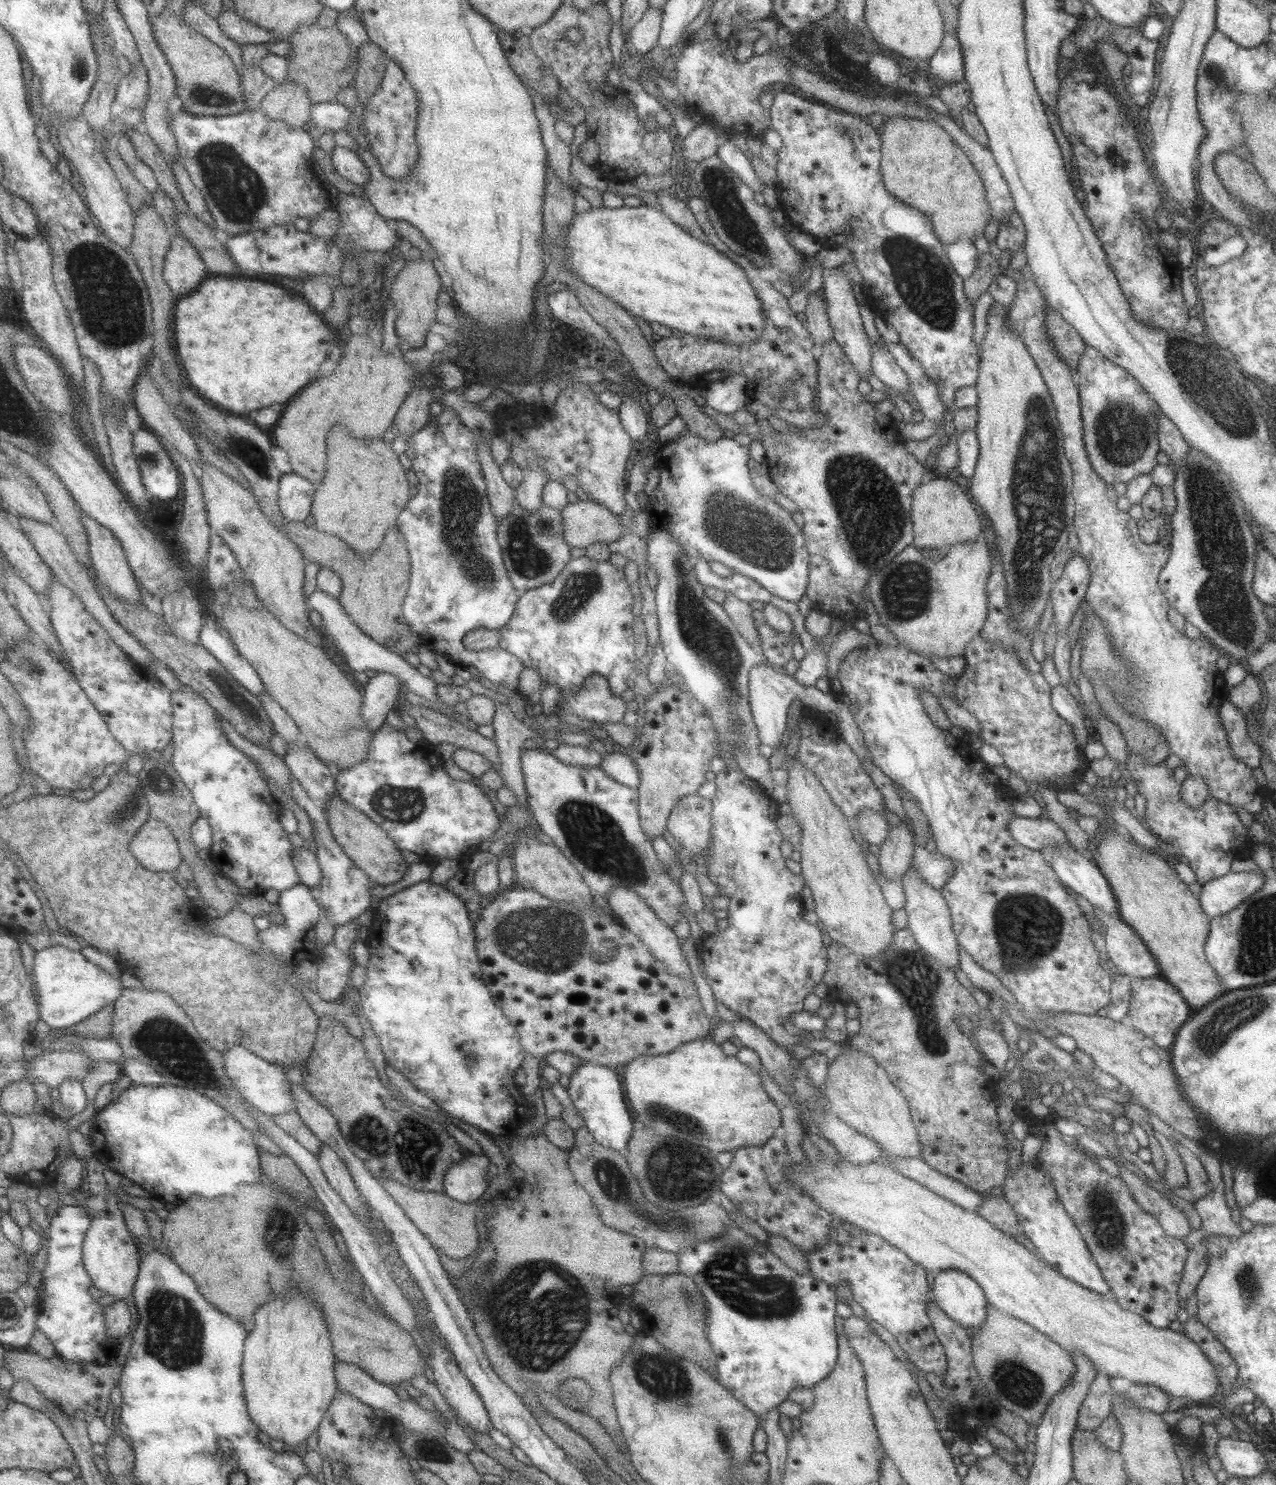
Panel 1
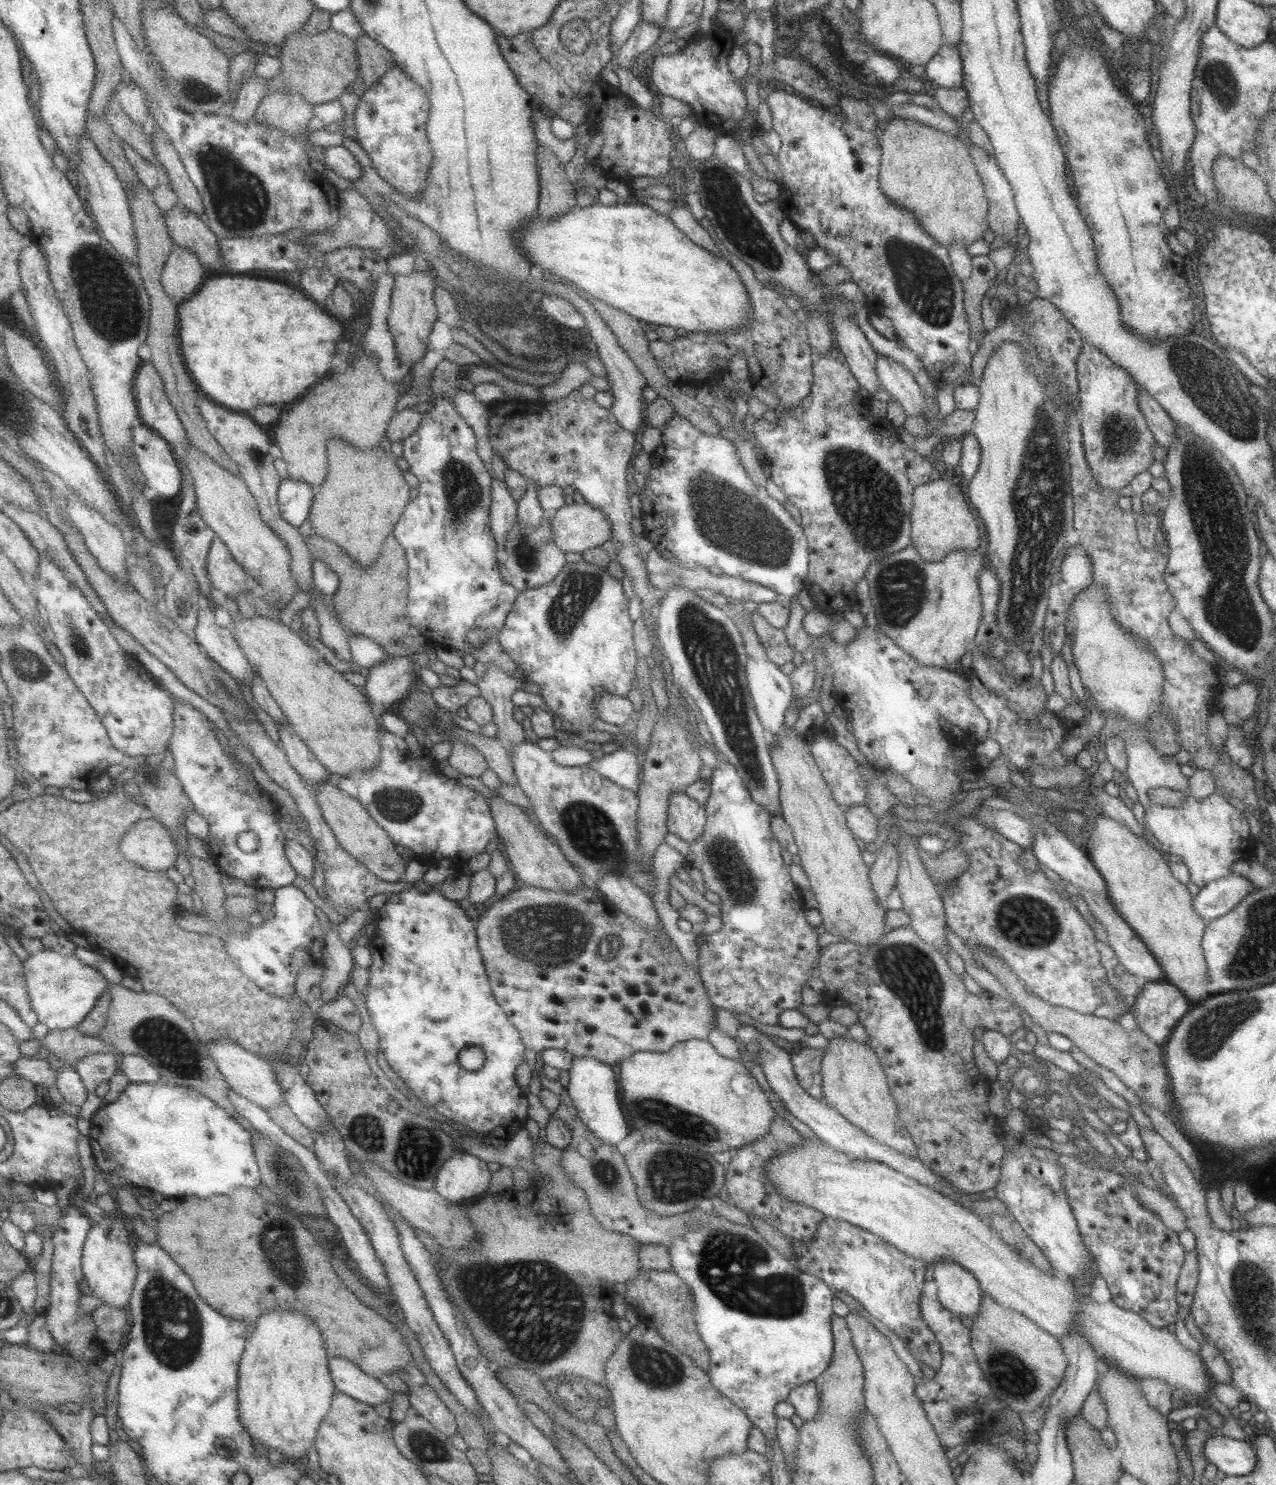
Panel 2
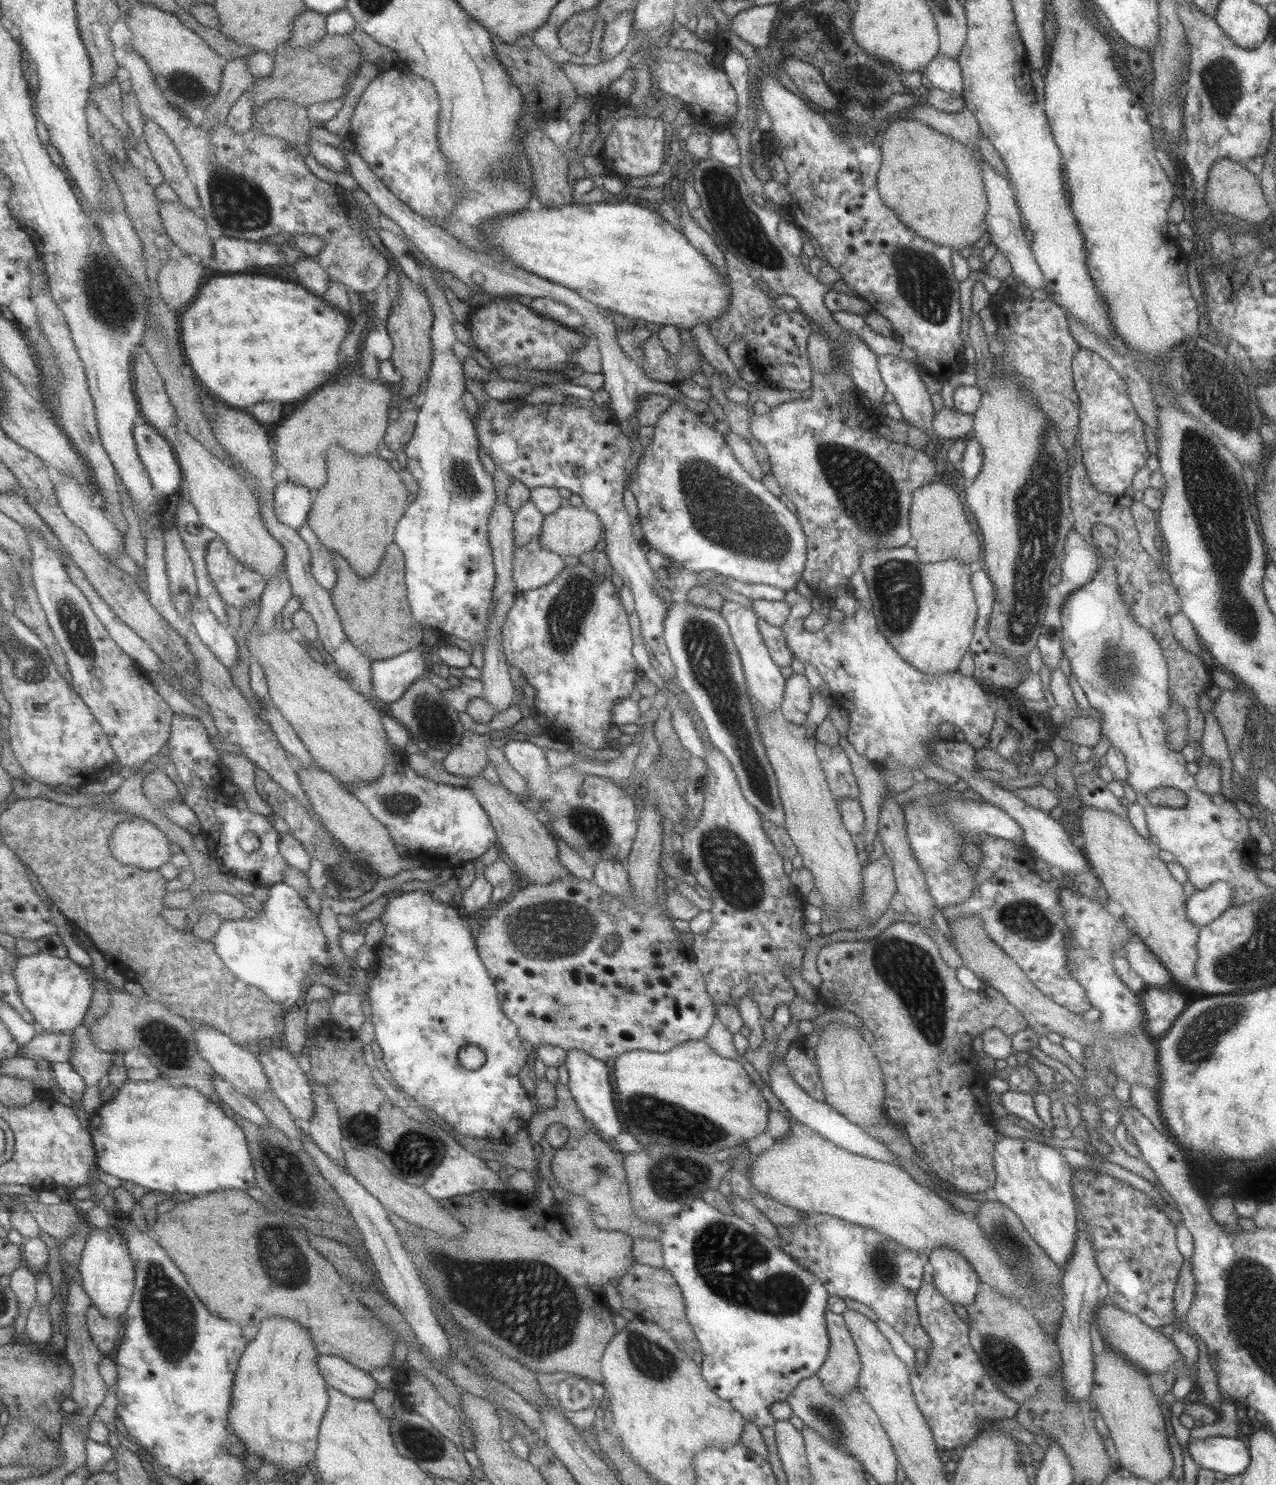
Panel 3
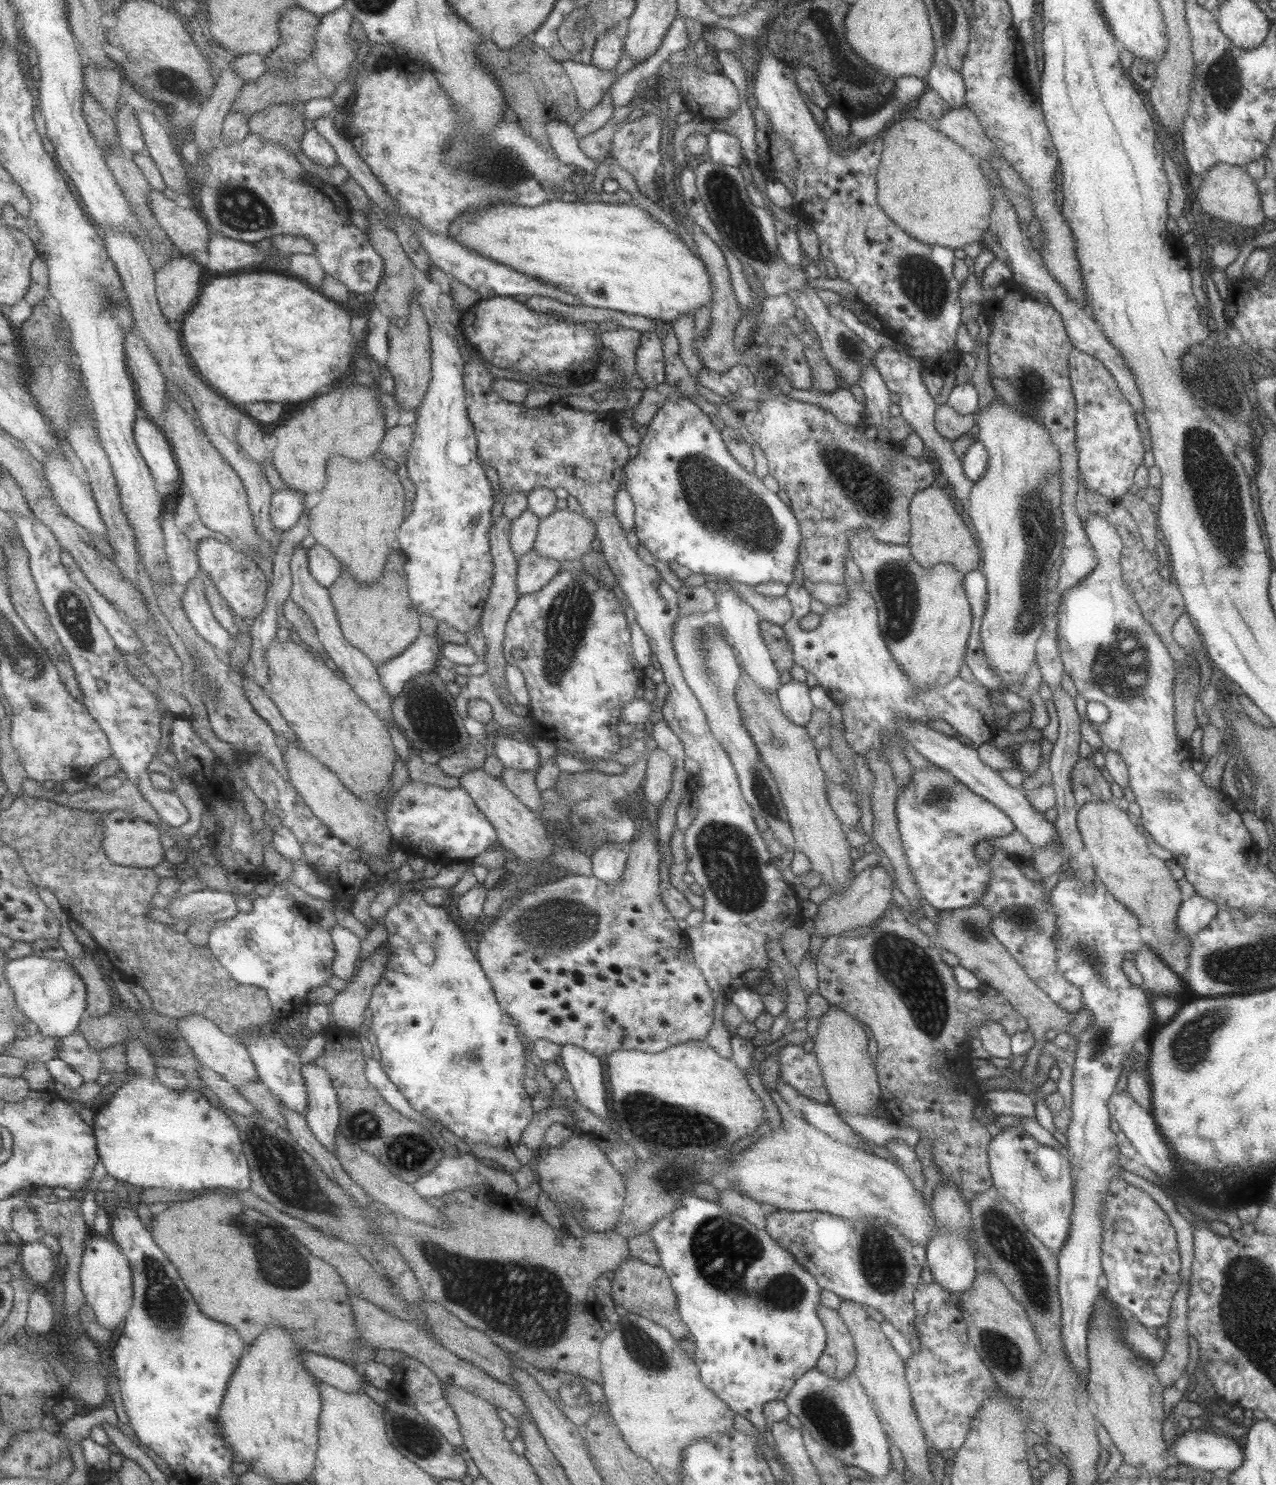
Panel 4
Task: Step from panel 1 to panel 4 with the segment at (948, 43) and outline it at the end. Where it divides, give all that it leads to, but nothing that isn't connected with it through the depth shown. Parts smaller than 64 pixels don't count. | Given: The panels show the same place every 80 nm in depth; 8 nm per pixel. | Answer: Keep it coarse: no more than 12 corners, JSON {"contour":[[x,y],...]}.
{"contour":[[935,64],[927,71],[926,89],[948,108],[965,106],[960,72]]}

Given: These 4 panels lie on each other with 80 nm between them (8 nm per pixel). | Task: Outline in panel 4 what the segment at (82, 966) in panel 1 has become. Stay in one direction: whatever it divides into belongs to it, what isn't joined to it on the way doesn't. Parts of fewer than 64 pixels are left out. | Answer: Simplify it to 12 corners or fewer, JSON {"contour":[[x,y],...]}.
{"contour":[[36,955],[5,970],[45,1036],[77,1032],[88,986],[71,962]]}

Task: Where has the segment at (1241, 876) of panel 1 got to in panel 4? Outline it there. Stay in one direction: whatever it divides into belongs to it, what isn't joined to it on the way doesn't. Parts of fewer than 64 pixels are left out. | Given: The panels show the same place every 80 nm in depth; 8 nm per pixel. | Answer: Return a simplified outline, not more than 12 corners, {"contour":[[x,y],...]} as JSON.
{"contour":[[1194,895],[1180,902],[1176,928],[1191,939],[1221,906]]}

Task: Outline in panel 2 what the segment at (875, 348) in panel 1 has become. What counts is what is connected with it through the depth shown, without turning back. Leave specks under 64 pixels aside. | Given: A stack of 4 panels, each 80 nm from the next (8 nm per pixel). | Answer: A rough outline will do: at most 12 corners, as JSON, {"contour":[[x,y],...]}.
{"contour":[[878,355],[880,386],[906,416],[927,414],[913,375],[895,360]]}

